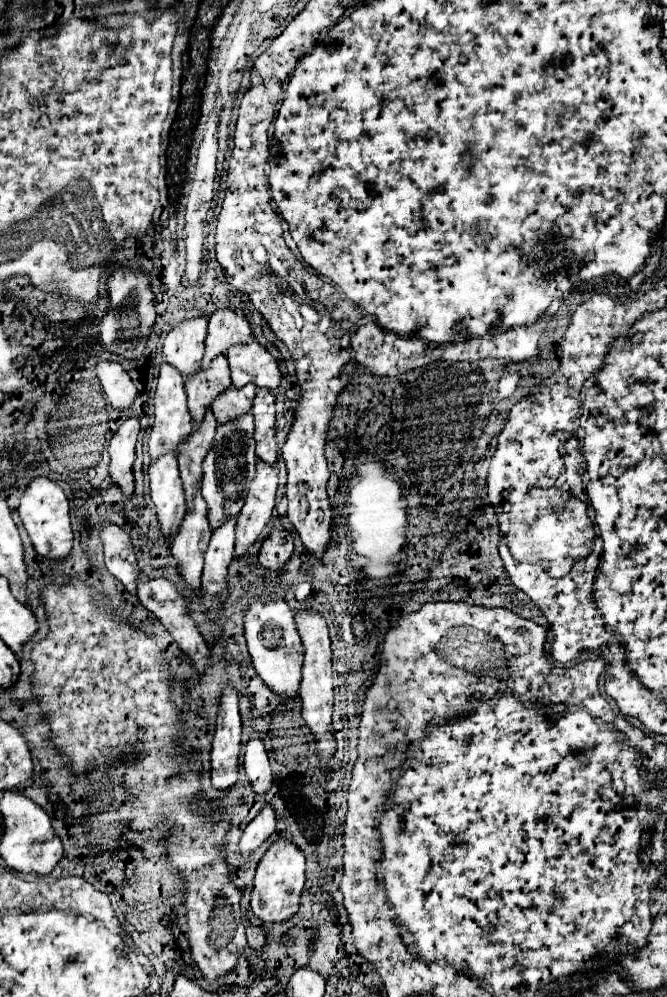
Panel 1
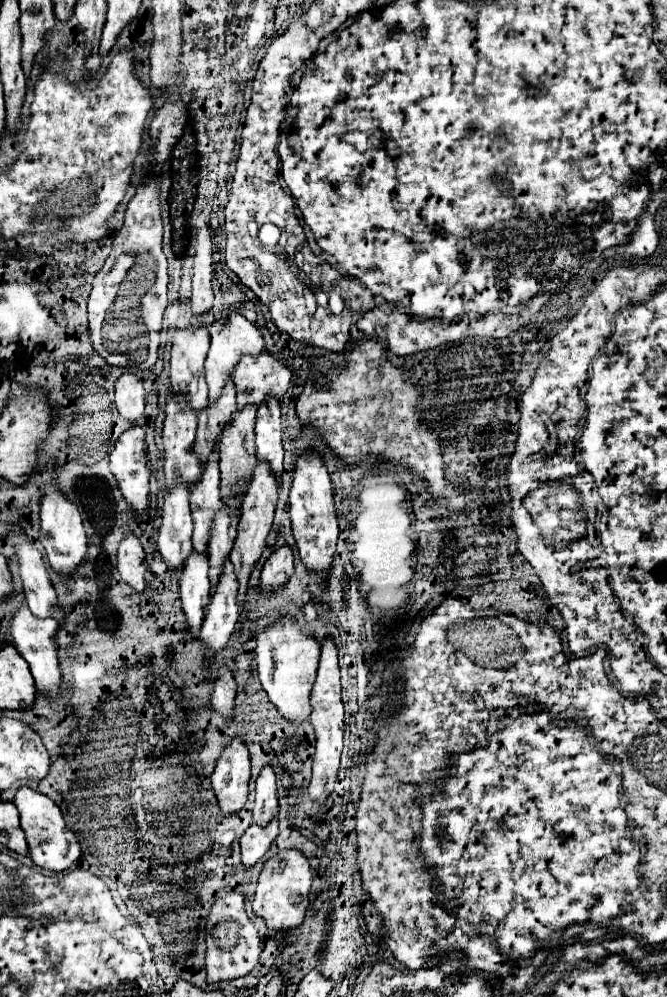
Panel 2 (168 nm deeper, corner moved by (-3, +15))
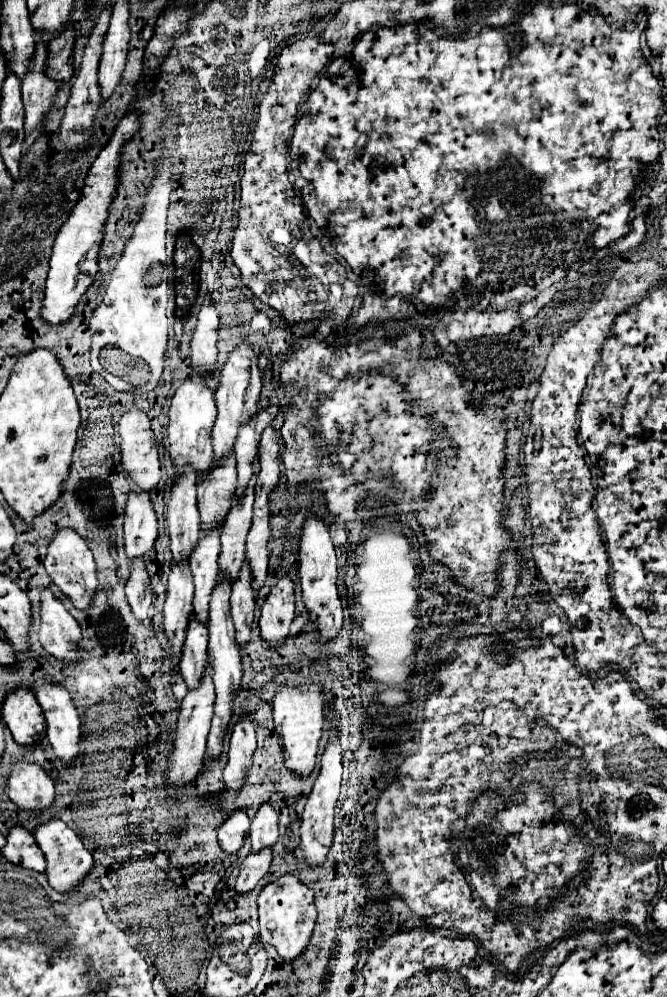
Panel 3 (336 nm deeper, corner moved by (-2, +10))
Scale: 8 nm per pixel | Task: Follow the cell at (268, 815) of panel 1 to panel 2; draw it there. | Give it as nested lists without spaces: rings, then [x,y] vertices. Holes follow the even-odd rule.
[[[276,819],[264,829],[256,827],[256,825],[250,825],[250,829],[240,839],[242,865],[244,867],[254,867],[264,857],[264,853],[270,849],[276,835],[278,835],[278,821]]]

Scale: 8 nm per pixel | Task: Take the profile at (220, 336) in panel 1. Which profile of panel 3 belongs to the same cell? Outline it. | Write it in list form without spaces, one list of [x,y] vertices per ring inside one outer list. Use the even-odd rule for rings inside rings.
[[[245,340],[237,346],[237,350],[231,350],[227,356],[225,366],[219,372],[219,384],[215,388],[215,402],[217,402],[217,420],[213,426],[213,450],[215,458],[223,458],[225,450],[233,450],[233,442],[237,436],[237,426],[243,420],[249,420],[251,414],[255,414],[259,392],[263,386],[263,374],[259,368],[259,358],[253,352],[251,344]]]

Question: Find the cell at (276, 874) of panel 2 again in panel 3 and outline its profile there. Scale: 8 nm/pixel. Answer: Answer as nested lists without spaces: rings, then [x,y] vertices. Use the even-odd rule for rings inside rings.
[[[283,874],[277,880],[269,882],[257,896],[259,906],[259,936],[263,942],[273,944],[281,958],[287,962],[297,958],[307,946],[317,910],[313,904],[313,890],[299,880],[297,874]]]

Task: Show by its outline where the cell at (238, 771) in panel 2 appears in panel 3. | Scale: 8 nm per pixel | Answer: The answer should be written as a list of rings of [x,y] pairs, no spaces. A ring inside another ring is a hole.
[[[235,810],[225,818],[219,828],[219,844],[227,854],[235,854],[241,848],[241,842],[249,832],[249,824],[251,820],[243,810]]]

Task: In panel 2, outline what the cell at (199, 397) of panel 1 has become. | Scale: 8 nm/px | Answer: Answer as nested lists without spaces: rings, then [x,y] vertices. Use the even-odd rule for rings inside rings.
[[[228,381],[216,405],[208,405],[206,409],[198,411],[198,435],[194,443],[194,453],[198,455],[200,463],[206,461],[210,449],[218,445],[222,437],[222,425],[226,425],[226,421],[230,421],[234,413],[236,413],[236,389],[234,383]]]

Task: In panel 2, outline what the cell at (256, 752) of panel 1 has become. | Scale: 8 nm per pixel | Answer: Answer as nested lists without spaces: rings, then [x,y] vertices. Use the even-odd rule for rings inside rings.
[[[264,767],[256,779],[256,799],[252,809],[252,823],[266,827],[278,815],[278,797],[276,797],[276,775],[272,767]]]

